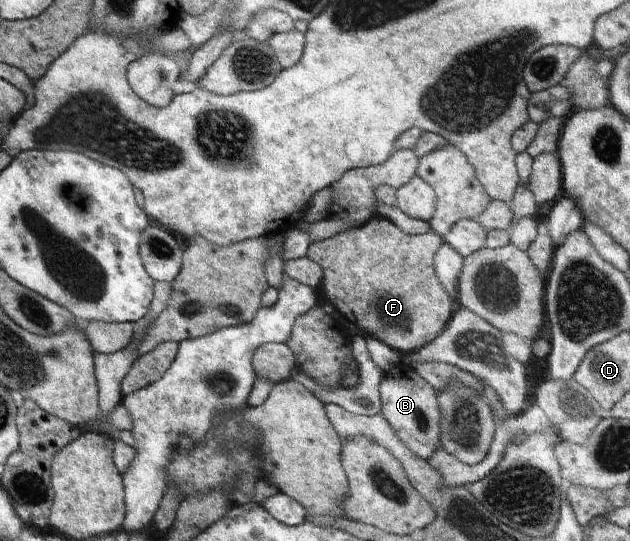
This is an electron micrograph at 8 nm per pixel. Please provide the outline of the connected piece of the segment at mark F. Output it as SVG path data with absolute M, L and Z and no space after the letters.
M376 216L357 228L347 229L324 241L313 241L308 246L307 256L323 269L323 279L318 290L323 304L329 301L347 321L356 324L361 331L385 343L403 355L410 355L426 347L447 326L457 305L447 299L441 283L435 275L434 256L443 244L442 238L432 231L420 235L404 233L389 219Z

